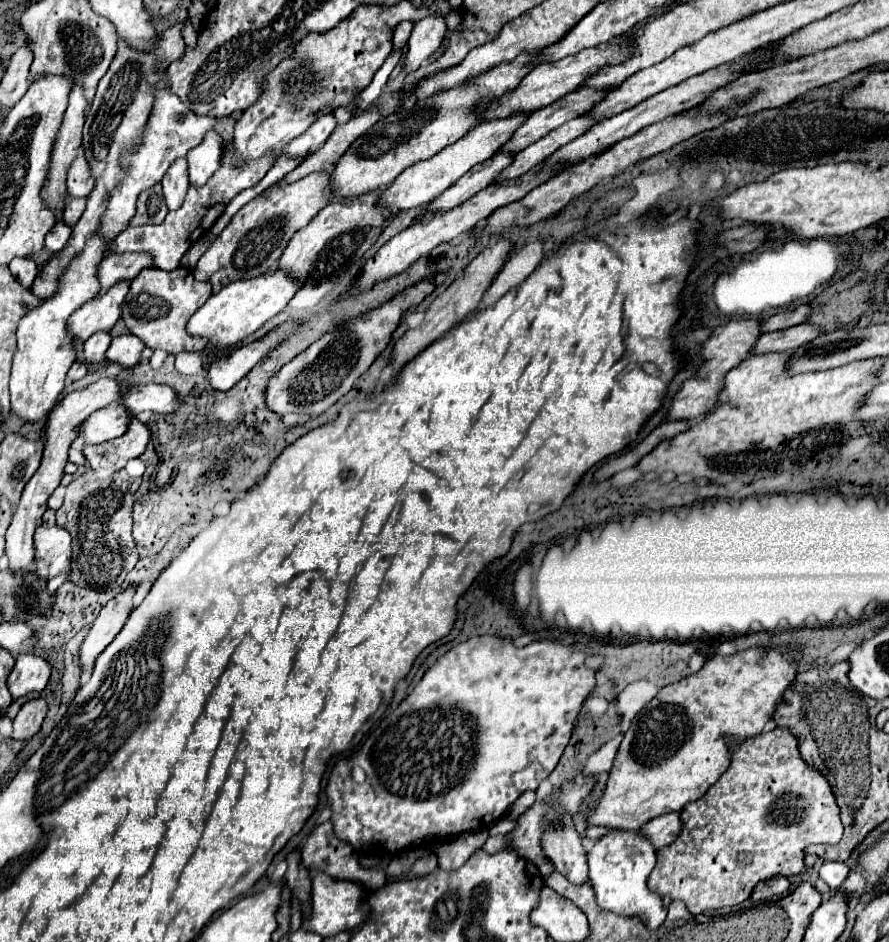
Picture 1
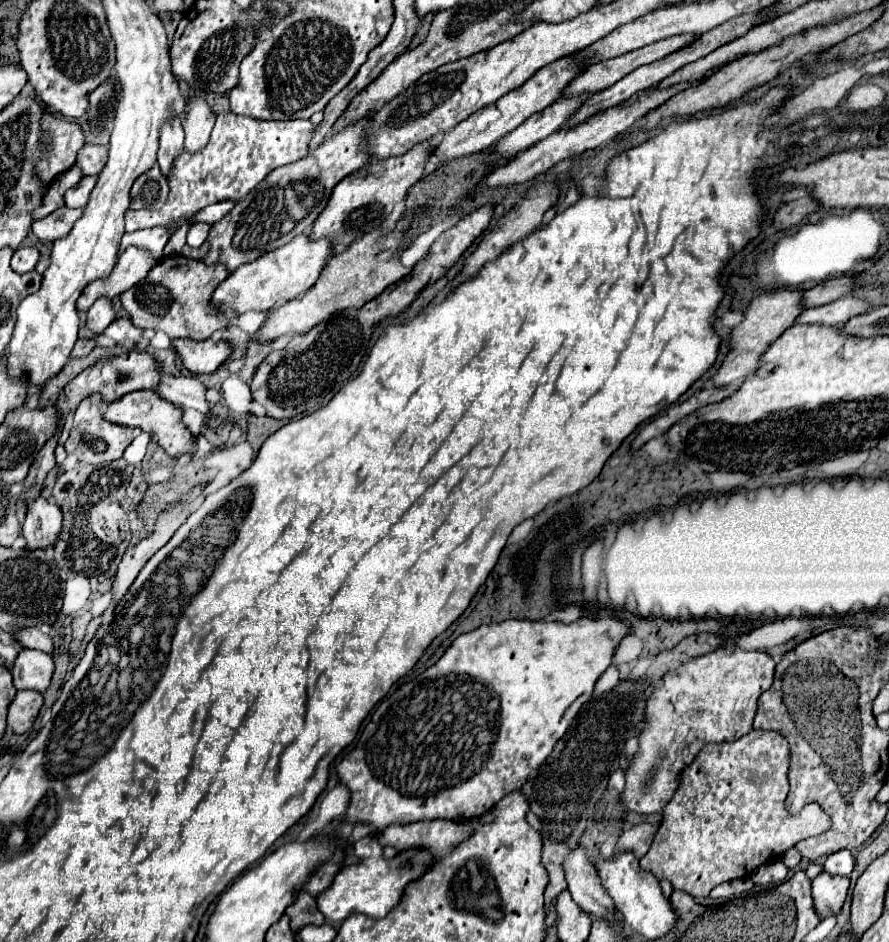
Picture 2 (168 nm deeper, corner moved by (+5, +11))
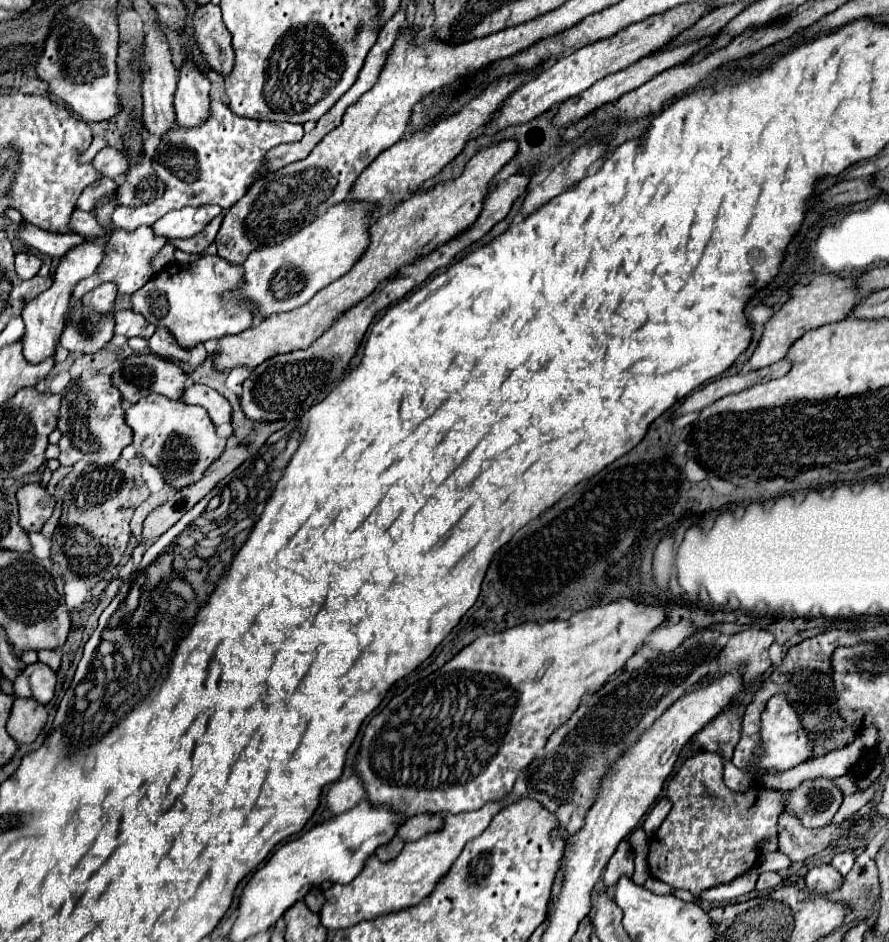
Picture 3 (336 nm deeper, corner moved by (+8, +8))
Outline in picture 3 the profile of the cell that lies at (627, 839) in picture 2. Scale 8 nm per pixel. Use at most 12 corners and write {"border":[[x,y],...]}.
{"border":[[622,841],[606,865],[604,887],[632,877],[634,855]]}

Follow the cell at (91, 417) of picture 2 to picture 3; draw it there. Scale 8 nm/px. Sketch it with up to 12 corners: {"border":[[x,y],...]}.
{"border":[[112,375],[72,383],[60,465],[112,465],[132,443]]}

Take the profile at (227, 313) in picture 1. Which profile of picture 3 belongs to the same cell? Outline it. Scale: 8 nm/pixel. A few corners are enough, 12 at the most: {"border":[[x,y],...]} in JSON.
{"border":[[346,199],[242,263],[262,319],[308,303],[370,243]]}

